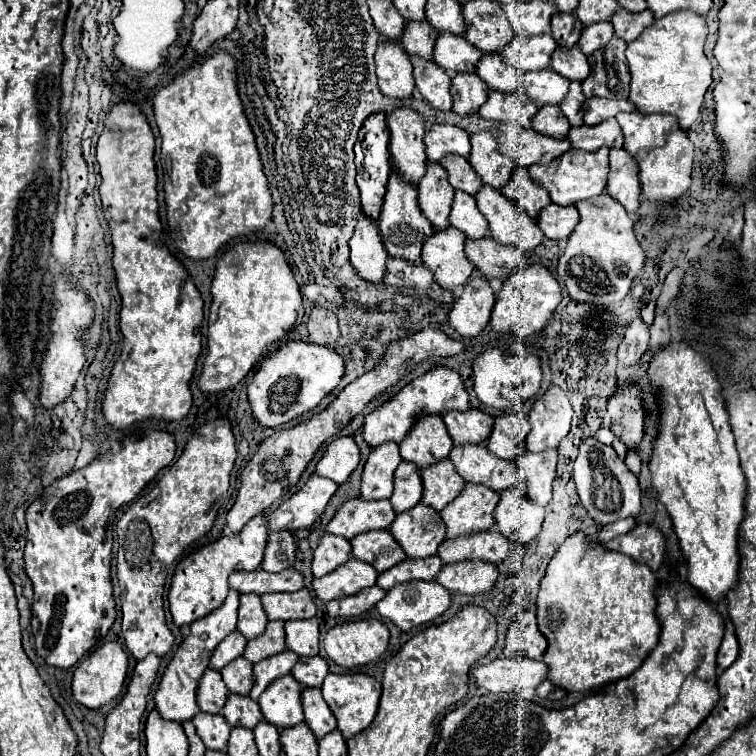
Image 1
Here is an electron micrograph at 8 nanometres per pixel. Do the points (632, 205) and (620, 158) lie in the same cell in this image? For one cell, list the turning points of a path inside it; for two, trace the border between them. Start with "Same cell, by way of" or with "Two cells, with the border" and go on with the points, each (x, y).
Same cell, by way of (630, 163)

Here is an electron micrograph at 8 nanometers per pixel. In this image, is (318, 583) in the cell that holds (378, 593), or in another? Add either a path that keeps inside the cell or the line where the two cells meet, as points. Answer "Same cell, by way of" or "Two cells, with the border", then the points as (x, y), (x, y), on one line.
Two cells, with the border (326, 603), (331, 600), (345, 598), (345, 596), (358, 594), (365, 588), (376, 585)

